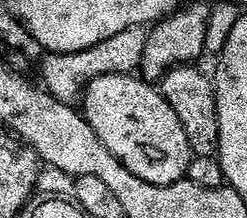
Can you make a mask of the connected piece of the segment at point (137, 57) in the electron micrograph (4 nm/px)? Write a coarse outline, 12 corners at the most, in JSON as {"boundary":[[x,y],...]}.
{"boundary":[[148,30],[121,31],[80,53],[44,56],[42,84],[74,102],[101,75],[134,74]]}

